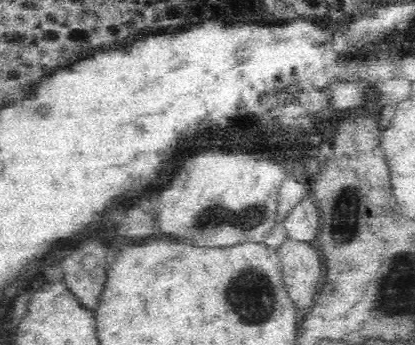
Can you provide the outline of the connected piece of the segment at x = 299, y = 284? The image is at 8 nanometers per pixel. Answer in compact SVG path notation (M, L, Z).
M286 237L276 248L276 252L280 259L285 289L296 309L310 307L323 278L323 263L319 250L315 249L311 242L295 241Z

